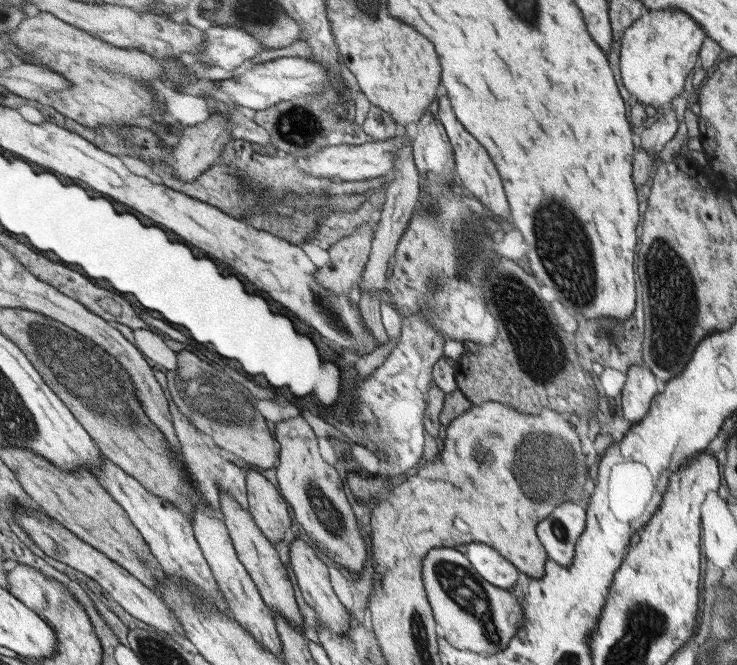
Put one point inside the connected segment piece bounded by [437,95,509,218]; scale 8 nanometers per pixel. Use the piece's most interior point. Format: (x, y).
(475, 173)

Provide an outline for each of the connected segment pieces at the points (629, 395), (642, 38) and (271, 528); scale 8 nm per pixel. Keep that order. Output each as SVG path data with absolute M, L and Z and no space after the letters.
M630 365L620 390L621 416L632 423L640 421L657 393L656 376L644 365Z
M644 10L639 19L623 31L619 40L619 72L632 100L655 109L669 106L671 100L683 90L687 74L695 68L703 38L701 28L679 10Z
M256 469L244 475L249 515L264 536L274 543L283 538L289 528L287 504L277 488Z

